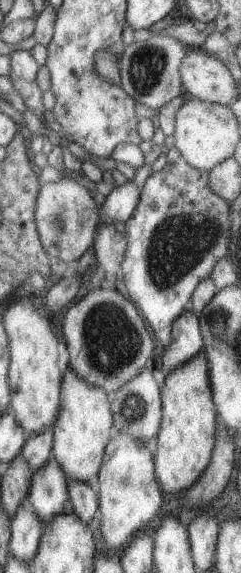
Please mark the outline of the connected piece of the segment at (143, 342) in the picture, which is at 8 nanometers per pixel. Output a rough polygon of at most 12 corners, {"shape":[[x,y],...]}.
{"shape":[[97,288],[64,316],[70,364],[109,397],[153,369],[142,313]]}

